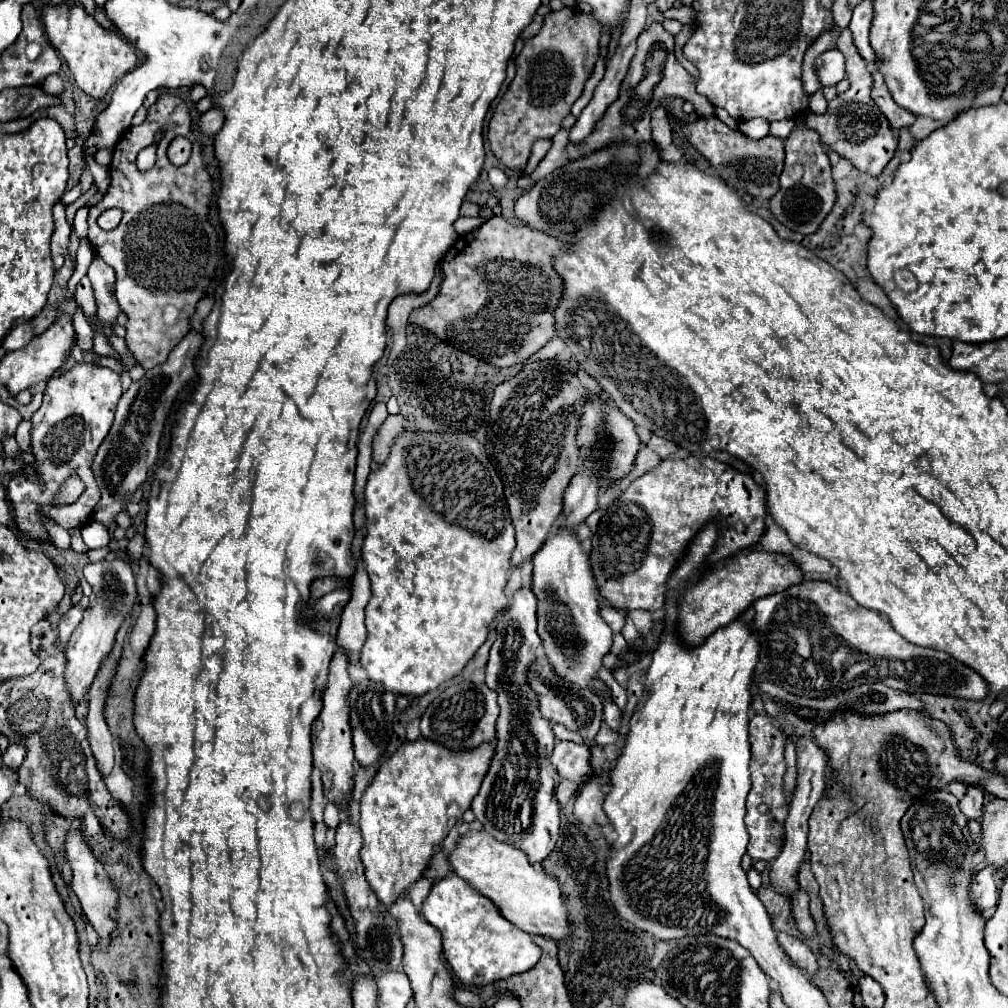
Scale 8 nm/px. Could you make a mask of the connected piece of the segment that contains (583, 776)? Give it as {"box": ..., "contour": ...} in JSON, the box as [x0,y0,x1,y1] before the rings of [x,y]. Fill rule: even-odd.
{"box":[551,741,591,785],"contour":[[[557,741],[553,755],[551,755],[551,763],[555,765],[561,779],[569,779],[569,781],[581,785],[591,777],[589,757],[591,757],[591,753],[585,743]]]}

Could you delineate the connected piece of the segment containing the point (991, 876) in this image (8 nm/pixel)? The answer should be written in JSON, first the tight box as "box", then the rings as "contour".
{"box":[969,867,999,911],"contour":[[[985,867],[983,871],[979,871],[973,877],[973,883],[969,885],[969,895],[971,895],[971,901],[977,907],[977,911],[997,905],[999,889],[995,883],[995,869],[993,867]]]}

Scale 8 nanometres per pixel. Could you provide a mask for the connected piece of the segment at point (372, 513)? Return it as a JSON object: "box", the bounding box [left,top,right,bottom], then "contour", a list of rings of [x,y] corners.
{"box":[361,431,515,697],"contour":[[[401,431],[391,447],[391,453],[389,453],[389,459],[375,471],[369,473],[369,479],[367,479],[367,487],[365,487],[365,515],[367,515],[367,535],[365,535],[365,543],[363,543],[363,563],[365,563],[365,571],[369,575],[369,581],[371,581],[371,599],[365,607],[365,625],[367,625],[367,639],[363,643],[363,651],[361,651],[361,667],[367,671],[369,679],[373,681],[379,681],[385,685],[387,691],[393,691],[393,693],[399,693],[399,695],[407,695],[407,697],[419,697],[419,695],[425,695],[433,689],[437,689],[443,681],[451,679],[453,675],[459,675],[461,669],[467,665],[467,661],[475,655],[475,651],[483,645],[483,641],[487,639],[487,633],[489,633],[489,625],[491,621],[499,615],[499,611],[503,609],[503,605],[507,603],[507,597],[503,595],[503,587],[507,583],[507,571],[511,567],[511,553],[515,549],[515,533],[513,533],[513,525],[511,525],[511,519],[509,519],[509,509],[507,509],[507,503],[505,503],[505,495],[503,495],[503,481],[499,479],[495,467],[491,465],[485,449],[479,445],[479,441],[471,435],[471,433],[431,433],[431,431]]]}

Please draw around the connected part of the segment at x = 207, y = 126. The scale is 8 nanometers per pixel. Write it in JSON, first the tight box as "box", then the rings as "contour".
{"box":[197,109,223,135],"contour":[[[209,109],[207,113],[203,113],[197,121],[197,131],[201,135],[215,135],[223,125],[223,113],[221,109]]]}

